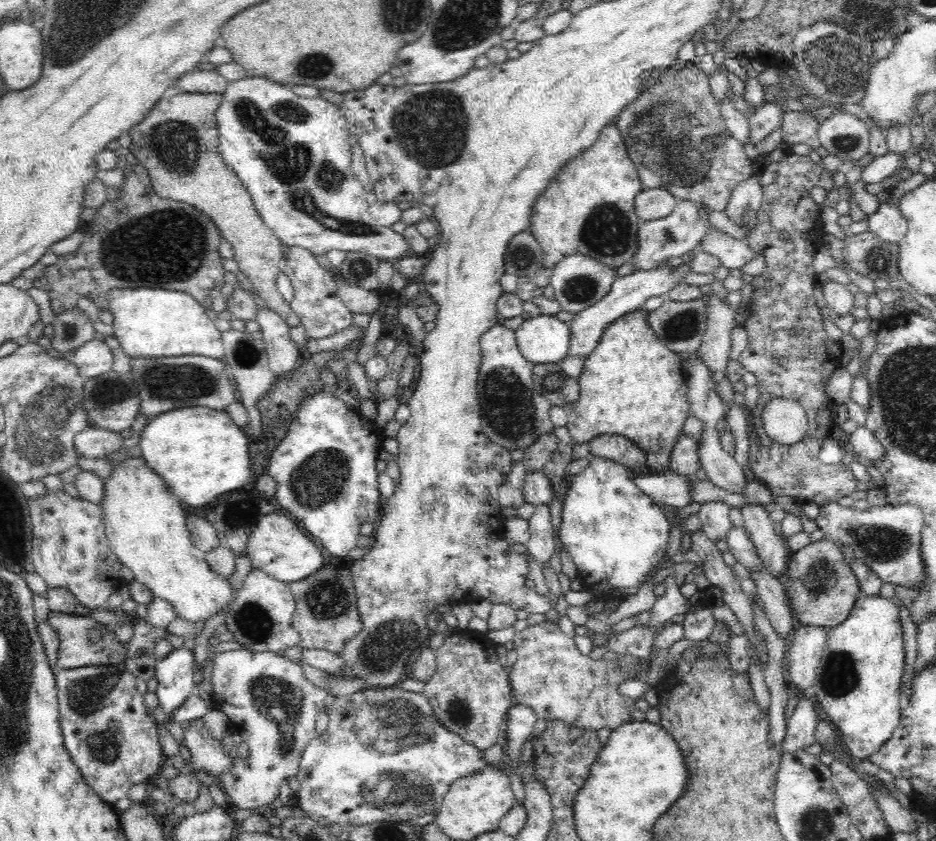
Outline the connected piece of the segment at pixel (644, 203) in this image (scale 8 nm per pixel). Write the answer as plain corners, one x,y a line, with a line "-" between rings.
643,188
635,197
635,212
642,222
660,220
672,214
677,205
676,197
662,188

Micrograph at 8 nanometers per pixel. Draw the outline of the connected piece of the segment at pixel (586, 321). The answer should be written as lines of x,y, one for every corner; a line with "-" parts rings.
683,264
668,268
668,265
663,267
647,270
634,271
630,275
618,276
614,280
610,292
605,294
599,301
596,301
592,306
579,310
575,313
574,319
568,324
570,327
569,347
567,348
568,357
582,356
587,357
596,348
597,342
600,340
600,335
604,332
605,326
608,323
616,322
617,318
624,316
628,311
644,309
644,302
652,296
663,296
671,288
674,288
687,272
691,271
691,264

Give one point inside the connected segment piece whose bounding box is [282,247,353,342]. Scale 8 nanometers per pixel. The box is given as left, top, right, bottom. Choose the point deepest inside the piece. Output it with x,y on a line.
315,300

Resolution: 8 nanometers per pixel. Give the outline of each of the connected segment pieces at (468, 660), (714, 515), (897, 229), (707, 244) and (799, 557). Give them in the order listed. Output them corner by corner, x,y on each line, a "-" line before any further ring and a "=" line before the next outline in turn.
456,629
445,638
444,644
435,650
436,668
425,682
424,692
421,692
428,700
438,722
441,722
446,730
458,734
464,742
482,751
498,742
500,724
504,722
508,710
514,705
509,672
500,664
495,646
485,634
470,631
463,634
461,630
=
705,502
701,503
701,508
697,514
702,524
704,533
715,540
726,540
729,528
732,526
729,506
722,502
=
888,200
879,204
878,210
869,216
868,232
884,242
899,244
908,234
908,220
901,214
898,202
=
716,229
710,230
702,238
699,250
718,258
729,270
742,268
756,256
754,249
750,247
748,242
735,239
=
828,538
807,544
791,553
784,578
794,620
799,626
832,628
848,619
861,595
860,585
851,566
845,562
841,545

